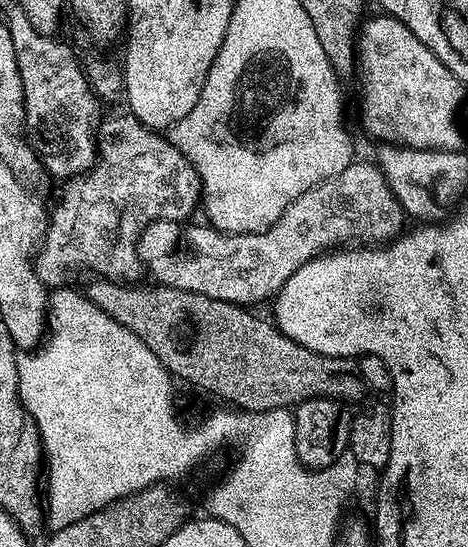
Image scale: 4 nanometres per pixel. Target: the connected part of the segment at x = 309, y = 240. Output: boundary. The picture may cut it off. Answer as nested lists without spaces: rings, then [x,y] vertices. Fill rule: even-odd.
[[[354,161],[341,172],[332,174],[316,183],[287,206],[274,222],[258,231],[219,232],[208,225],[206,228],[206,259],[202,263],[202,275],[198,279],[199,295],[224,300],[240,306],[273,296],[282,284],[304,263],[352,237],[372,237],[374,241],[388,241],[401,232],[400,221],[404,211],[390,190],[383,172],[375,162]]]

